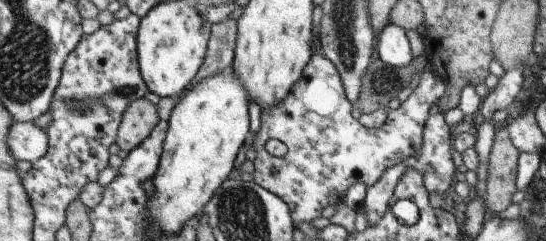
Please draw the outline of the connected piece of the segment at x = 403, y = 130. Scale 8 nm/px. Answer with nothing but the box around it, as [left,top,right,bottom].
[253,50,445,223]

